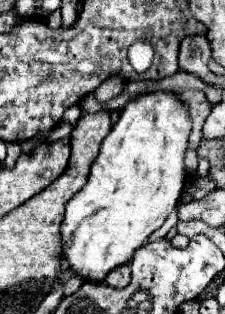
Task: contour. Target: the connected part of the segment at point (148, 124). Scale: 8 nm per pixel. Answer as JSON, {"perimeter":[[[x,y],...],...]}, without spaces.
{"perimeter":[[[172,92],[142,94],[118,116],[92,164],[86,186],[66,204],[62,260],[84,282],[104,282],[116,266],[128,264],[148,236],[162,226],[184,188],[184,154],[192,130],[188,106]]]}

